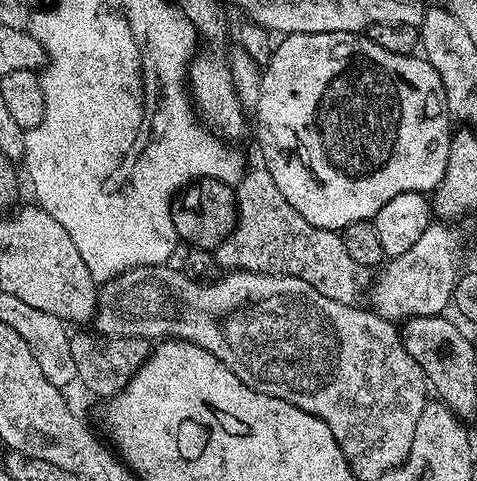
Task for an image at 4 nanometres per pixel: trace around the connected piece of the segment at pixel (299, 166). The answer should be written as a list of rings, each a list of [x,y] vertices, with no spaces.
[[[289,33],[283,41],[274,46],[271,58],[262,70],[259,79],[259,98],[253,102],[255,109],[255,129],[259,132],[259,149],[263,152],[262,164],[269,171],[273,183],[277,183],[277,191],[289,199],[293,211],[301,215],[301,219],[309,219],[313,227],[341,231],[349,223],[370,221],[377,211],[402,193],[430,194],[438,187],[445,173],[445,163],[449,159],[449,147],[453,136],[453,118],[447,108],[445,87],[441,83],[441,75],[427,62],[422,55],[394,53],[385,51],[385,47],[377,47],[366,35],[358,33]]]

